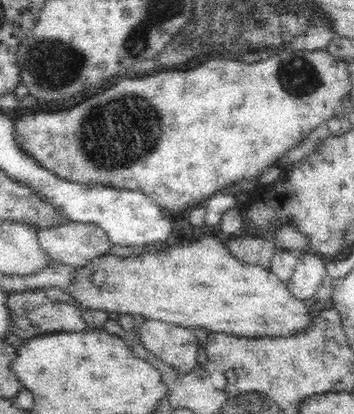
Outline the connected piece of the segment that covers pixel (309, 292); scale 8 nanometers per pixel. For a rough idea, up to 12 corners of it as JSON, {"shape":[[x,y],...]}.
{"shape":[[299,253],[287,288],[296,299],[310,299],[327,275],[328,259]]}

